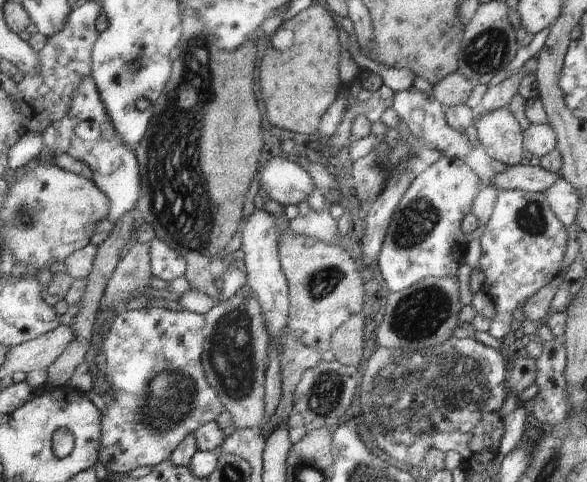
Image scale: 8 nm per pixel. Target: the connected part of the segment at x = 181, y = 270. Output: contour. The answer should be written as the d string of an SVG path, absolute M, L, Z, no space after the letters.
M155 238L151 244L151 265L155 277L177 279L186 275L188 261L163 239Z

